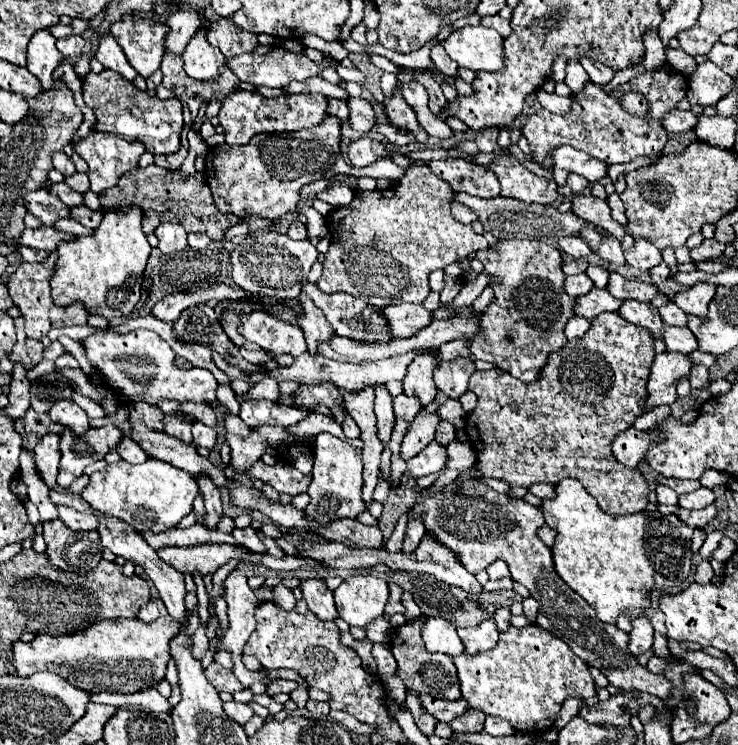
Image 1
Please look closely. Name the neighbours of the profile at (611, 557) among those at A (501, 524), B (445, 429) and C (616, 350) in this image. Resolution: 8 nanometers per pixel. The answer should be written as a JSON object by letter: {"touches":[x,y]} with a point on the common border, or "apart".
{"A":{"touches":[576,591]},"B":"apart","C":{"touches":[595,498]}}

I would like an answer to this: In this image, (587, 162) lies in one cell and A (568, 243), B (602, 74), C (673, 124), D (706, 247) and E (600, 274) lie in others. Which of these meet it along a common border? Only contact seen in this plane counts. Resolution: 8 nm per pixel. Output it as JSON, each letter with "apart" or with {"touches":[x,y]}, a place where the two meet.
{"A":"apart","B":"apart","C":"apart","D":"apart","E":"apart"}

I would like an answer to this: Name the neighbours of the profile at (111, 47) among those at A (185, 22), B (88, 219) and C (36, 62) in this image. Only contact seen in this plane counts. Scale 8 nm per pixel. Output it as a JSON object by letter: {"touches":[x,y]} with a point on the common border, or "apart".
{"A":"apart","B":"apart","C":"apart"}

